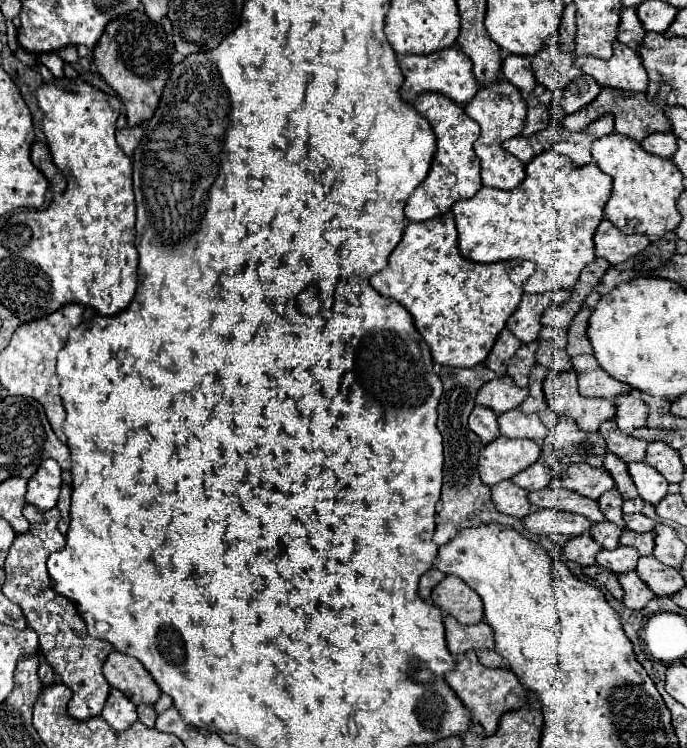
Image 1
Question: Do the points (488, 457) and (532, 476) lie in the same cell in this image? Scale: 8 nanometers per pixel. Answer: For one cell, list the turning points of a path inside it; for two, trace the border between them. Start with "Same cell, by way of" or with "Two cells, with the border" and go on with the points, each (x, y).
Two cells, with the border (511, 480), (517, 473), (540, 460)

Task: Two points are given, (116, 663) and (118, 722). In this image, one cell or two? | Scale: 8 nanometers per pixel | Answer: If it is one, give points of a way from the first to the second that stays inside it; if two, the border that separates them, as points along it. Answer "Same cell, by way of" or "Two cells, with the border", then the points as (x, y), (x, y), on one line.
Two cells, with the border (112, 688), (118, 689), (120, 692), (123, 692), (124, 696), (127, 696), (128, 700), (131, 700), (136, 706)

